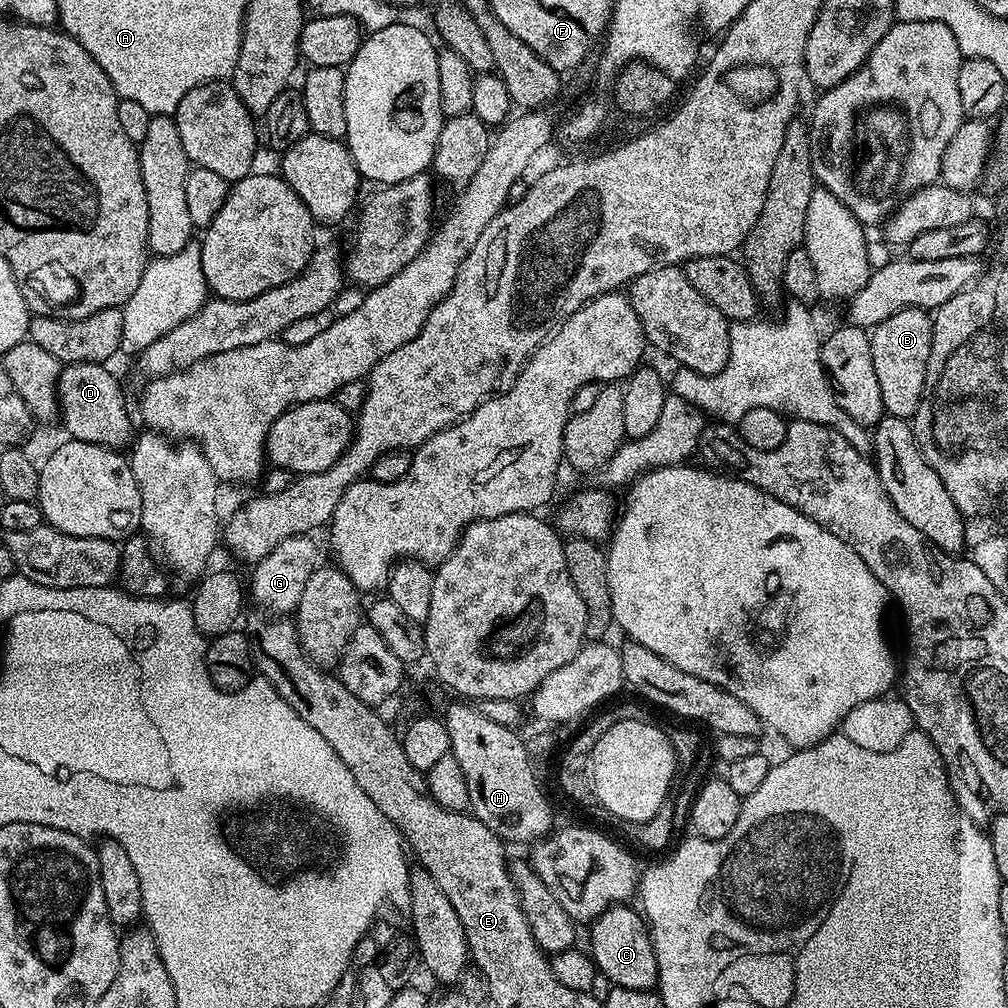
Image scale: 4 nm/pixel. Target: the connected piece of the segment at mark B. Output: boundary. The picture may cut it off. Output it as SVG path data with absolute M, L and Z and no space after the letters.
M923 308L898 310L871 329L870 354L874 358L874 374L878 374L878 390L882 390L882 406L889 416L911 418L916 415L924 396L926 366L932 345L932 316Z

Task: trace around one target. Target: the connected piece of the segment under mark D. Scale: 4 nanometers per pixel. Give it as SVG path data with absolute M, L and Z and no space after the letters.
M94 362L63 365L56 387L56 399L60 402L58 416L61 421L64 419L64 428L71 439L124 450L133 443L134 431L124 392L110 369Z

